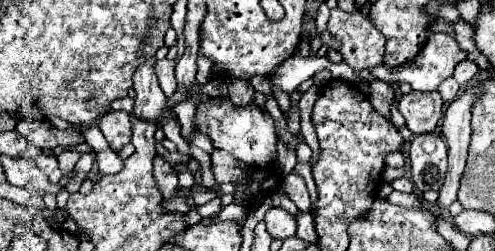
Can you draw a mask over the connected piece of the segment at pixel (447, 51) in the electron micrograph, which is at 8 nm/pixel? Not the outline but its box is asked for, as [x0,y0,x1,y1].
[371,33,467,91]

